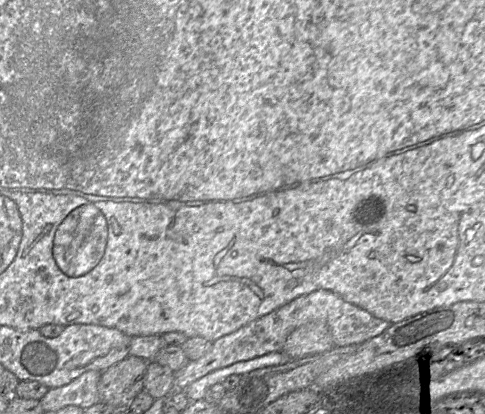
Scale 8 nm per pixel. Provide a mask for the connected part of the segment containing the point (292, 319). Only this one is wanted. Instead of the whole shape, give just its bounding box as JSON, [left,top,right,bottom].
[175,289,391,389]

